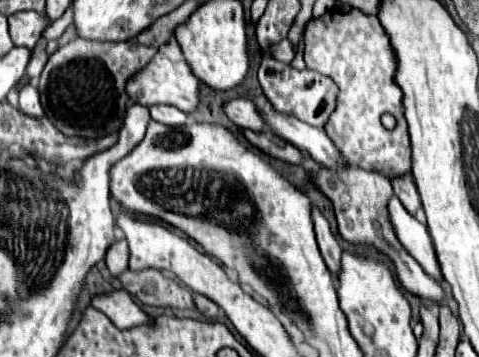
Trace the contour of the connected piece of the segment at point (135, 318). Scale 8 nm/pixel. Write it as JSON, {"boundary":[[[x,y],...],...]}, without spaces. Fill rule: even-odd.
{"boundary":[[[123,289],[95,295],[91,299],[91,305],[99,309],[101,313],[105,313],[119,329],[129,329],[129,327],[151,323],[151,317],[145,315],[141,307],[137,307],[133,297]]]}

